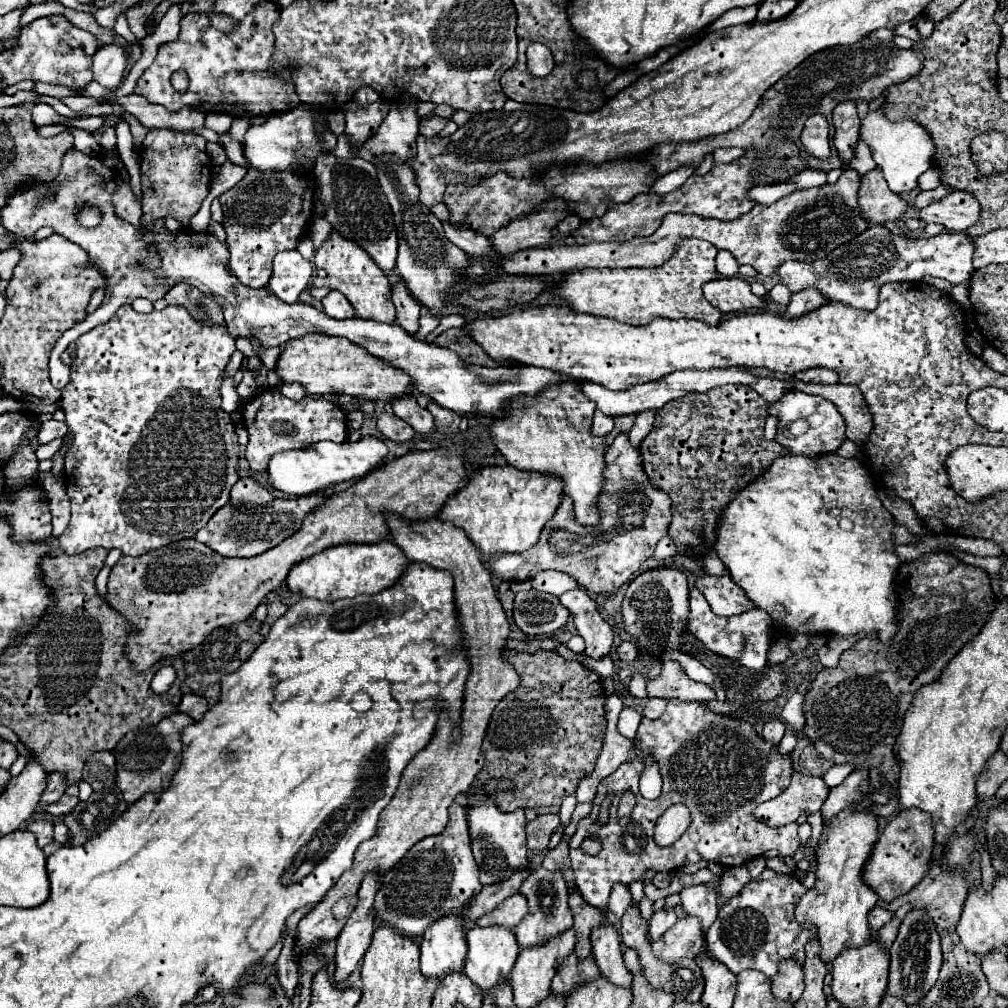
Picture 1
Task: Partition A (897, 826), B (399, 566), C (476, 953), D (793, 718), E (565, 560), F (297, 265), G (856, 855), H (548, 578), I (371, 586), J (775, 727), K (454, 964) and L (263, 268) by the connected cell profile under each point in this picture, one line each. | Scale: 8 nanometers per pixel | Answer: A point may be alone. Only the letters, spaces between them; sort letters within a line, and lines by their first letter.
A
B I
C
D
E
F
G
H
J
K
L

